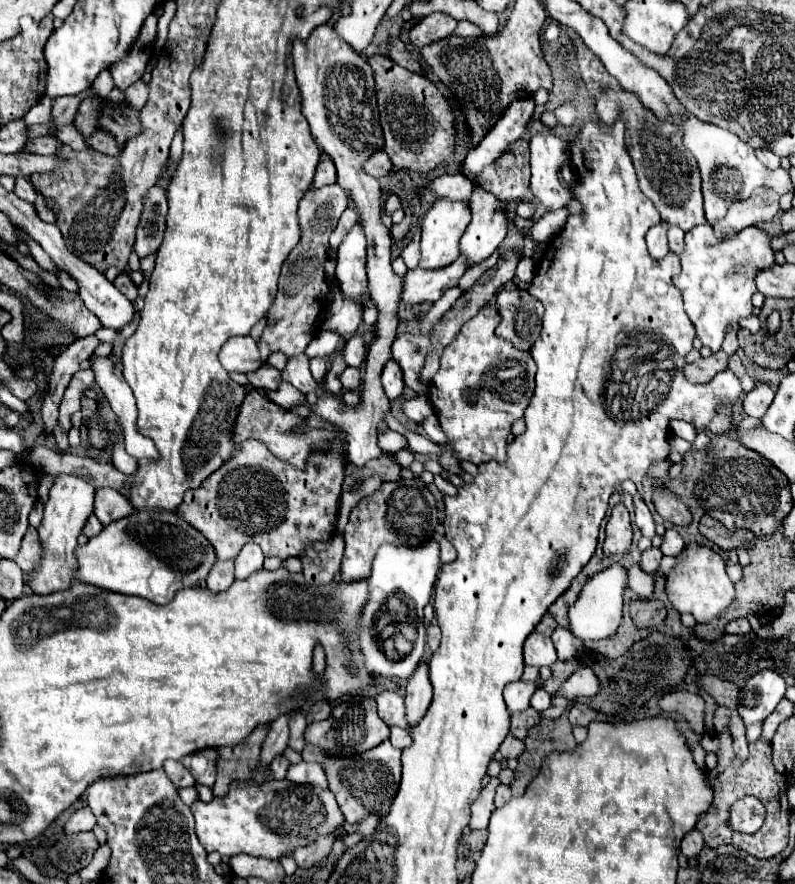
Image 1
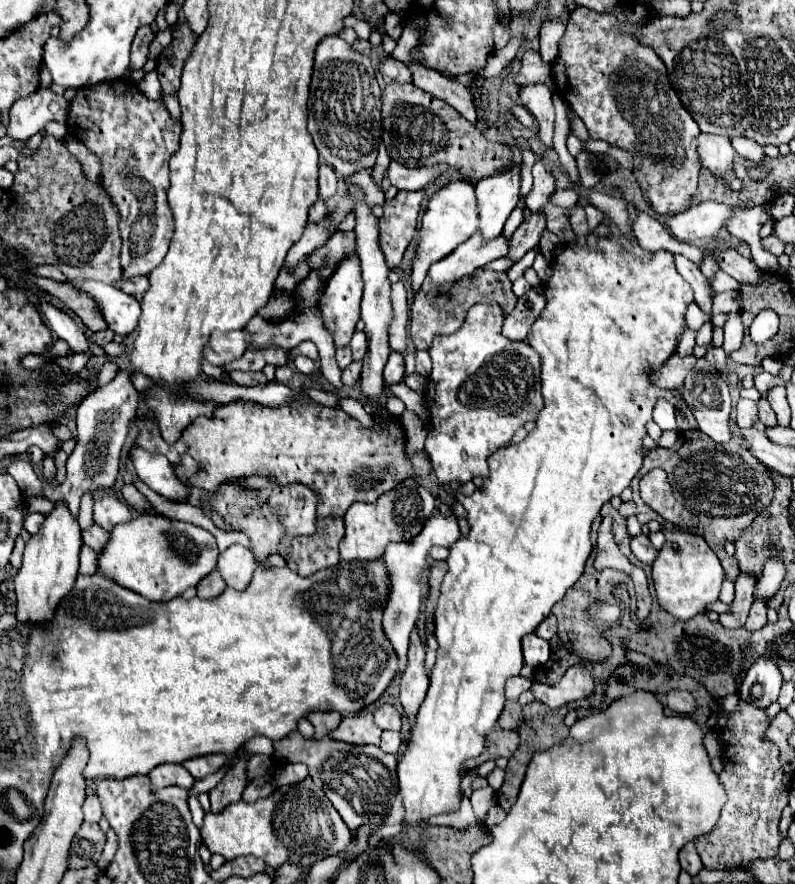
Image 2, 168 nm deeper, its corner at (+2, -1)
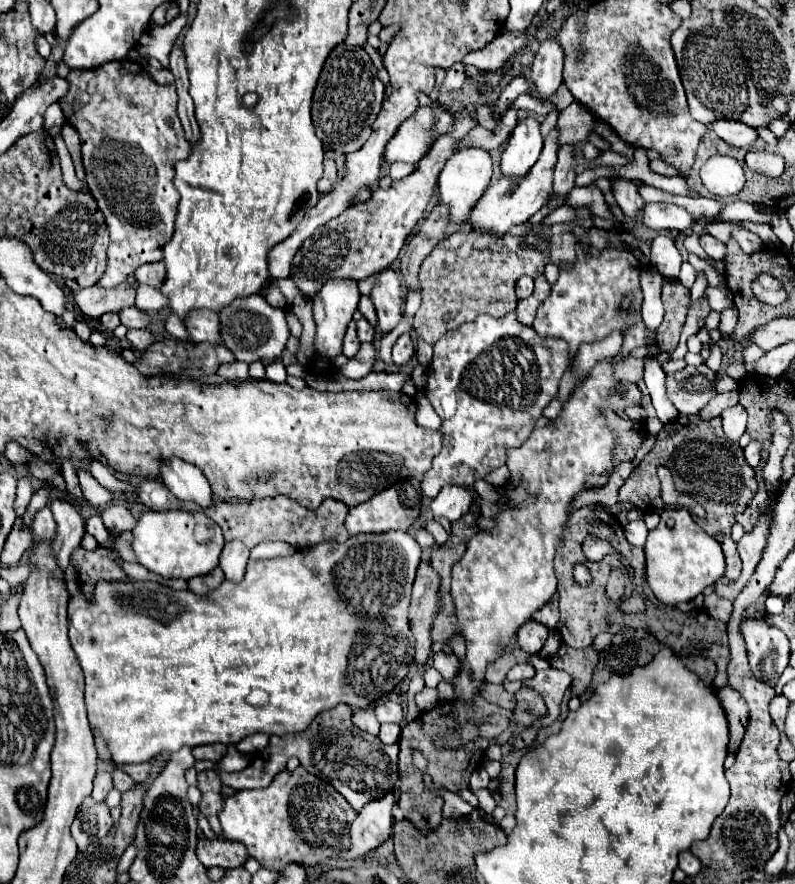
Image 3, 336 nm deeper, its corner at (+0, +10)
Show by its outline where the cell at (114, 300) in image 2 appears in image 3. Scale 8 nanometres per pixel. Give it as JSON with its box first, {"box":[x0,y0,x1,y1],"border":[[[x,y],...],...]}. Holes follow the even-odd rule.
{"box":[120,307,150,329],"border":[[[126,307],[120,311],[120,319],[128,329],[146,329],[150,325],[150,315],[136,309],[136,307]]]}

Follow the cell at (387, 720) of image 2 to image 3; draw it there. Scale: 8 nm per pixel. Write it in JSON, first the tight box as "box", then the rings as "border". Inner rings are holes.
{"box":[376,701,404,723],"border":[[[386,701],[382,705],[376,707],[376,717],[380,723],[402,723],[404,721],[404,713],[402,707],[394,701]]]}

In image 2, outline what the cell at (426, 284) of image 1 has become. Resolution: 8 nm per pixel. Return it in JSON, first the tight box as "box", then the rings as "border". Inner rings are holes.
{"box":[428,234,508,284],"border":[[[472,234],[452,254],[432,264],[428,270],[428,278],[436,284],[456,282],[472,274],[476,268],[502,258],[504,250],[508,250],[508,240],[504,240],[502,236],[496,238],[496,242],[480,242],[480,234]]]}

